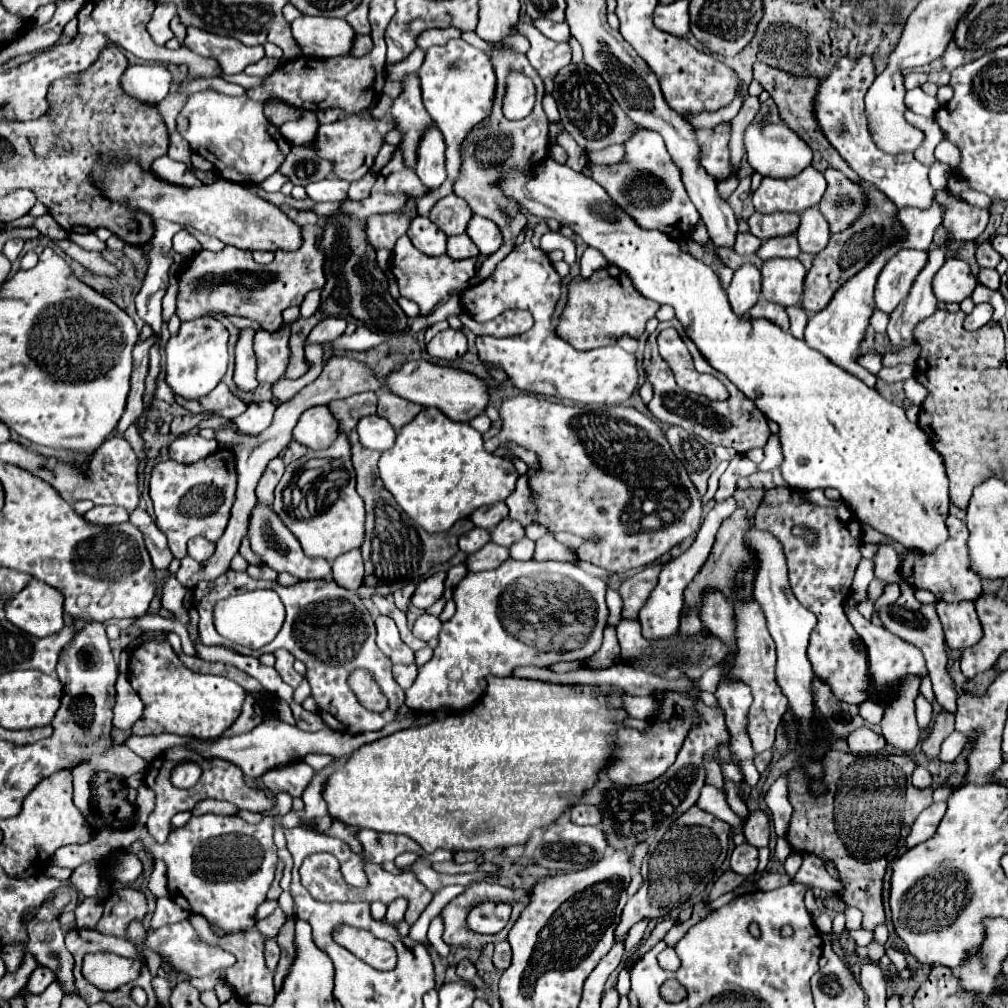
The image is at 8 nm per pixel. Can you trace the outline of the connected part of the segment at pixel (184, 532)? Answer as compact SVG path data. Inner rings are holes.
M219 449L207 459L191 465L183 465L169 459L153 467L149 495L155 507L155 525L169 539L169 547L177 559L185 557L189 539L201 535L215 543L223 535L231 505L235 501L235 485L235 461L231 461L231 451L225 449Z

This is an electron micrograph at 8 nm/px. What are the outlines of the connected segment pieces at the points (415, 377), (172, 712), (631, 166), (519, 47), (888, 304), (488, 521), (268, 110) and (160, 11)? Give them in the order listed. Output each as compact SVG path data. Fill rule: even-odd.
M409 361L399 371L391 373L387 379L387 387L413 403L419 403L423 407L437 407L441 413L445 413L451 421L465 421L469 423L477 415L481 415L489 405L489 385L467 371L453 369L453 367L441 367L433 365L429 361Z
M147 641L129 659L129 681L145 703L143 717L133 725L133 735L177 733L197 739L217 739L241 715L245 689L221 675L201 675L187 669L167 641Z
M639 129L625 143L625 163L619 165L589 165L587 175L593 177L609 197L629 213L639 227L659 229L673 239L683 239L699 221L695 205L689 201L685 187L681 183L681 173L671 161L665 143L659 133Z
M515 33L513 37L509 37L507 41L509 41L509 45L511 45L515 51L519 51L519 53L527 53L529 47L531 47L529 39L527 39L525 35L519 35L519 33Z
M903 249L897 255L893 255L879 273L875 285L877 307L885 313L891 313L897 307L897 303L909 293L913 279L925 267L925 263L927 263L927 251Z
M493 503L493 505L485 505L477 511L471 513L471 521L477 525L477 527L483 527L483 529L493 529L501 519L505 519L509 513L507 505L505 503Z
M269 101L269 103L265 103L265 117L269 117L269 121L275 127L279 127L285 121L291 121L291 119L301 117L301 111L289 107L289 105L281 103L281 101Z
M157 5L151 21L147 23L147 31L153 37L153 41L159 46L164 46L171 37L169 21L175 17L175 7L173 5Z

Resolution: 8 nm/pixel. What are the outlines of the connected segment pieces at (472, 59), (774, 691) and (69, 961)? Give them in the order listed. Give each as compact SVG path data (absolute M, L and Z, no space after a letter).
M451 39L443 47L433 47L425 53L425 61L419 69L419 79L421 79L421 93L423 93L423 105L439 131L445 137L447 143L447 173L449 179L434 191L418 199L417 211L419 216L426 215L443 197L447 197L451 191L453 181L459 175L459 145L463 137L477 125L481 123L489 109L491 109L491 99L493 99L493 89L495 89L495 71L491 67L491 59L487 53L481 49L475 49L467 45L463 39Z
M735 601L735 617L737 617L737 657L733 675L741 677L753 691L753 705L749 711L749 737L755 753L761 753L765 749L773 747L775 741L775 729L779 725L779 719L787 713L787 699L781 693L779 685L775 683L775 645L769 637L765 617L761 613L761 605L757 601Z
M45 901L37 909L37 915L29 921L27 947L35 955L39 965L45 965L55 971L57 981L63 985L65 993L75 991L73 981L73 957L65 947L65 933L59 923L61 909L53 907L53 901Z

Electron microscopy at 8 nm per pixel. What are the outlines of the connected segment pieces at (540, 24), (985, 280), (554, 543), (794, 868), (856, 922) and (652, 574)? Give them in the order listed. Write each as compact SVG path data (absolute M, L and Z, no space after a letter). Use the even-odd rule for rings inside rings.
M541 19L541 21L533 21L533 25L545 33L545 37L553 39L553 41L567 41L569 39L569 27L567 23L553 23L549 19Z
M981 269L979 283L989 289L999 289L999 273L995 269Z
M551 533L543 535L541 539L535 541L535 561L547 561L547 559L555 559L555 561L575 561L577 555L575 551L567 549L565 545L561 545Z
M791 853L784 863L784 869L786 873L791 877L791 879L794 879L801 865L802 865L801 855Z
M847 907L847 909L845 909L845 915L847 915L847 929L849 929L849 931L861 929L861 911L859 911L859 909Z
M647 565L645 569L641 569L637 575L633 575L631 579L627 579L621 585L621 589L619 589L619 595L623 599L621 617L637 619L639 609L643 607L649 593L657 585L657 575L659 575L659 567L649 567Z

